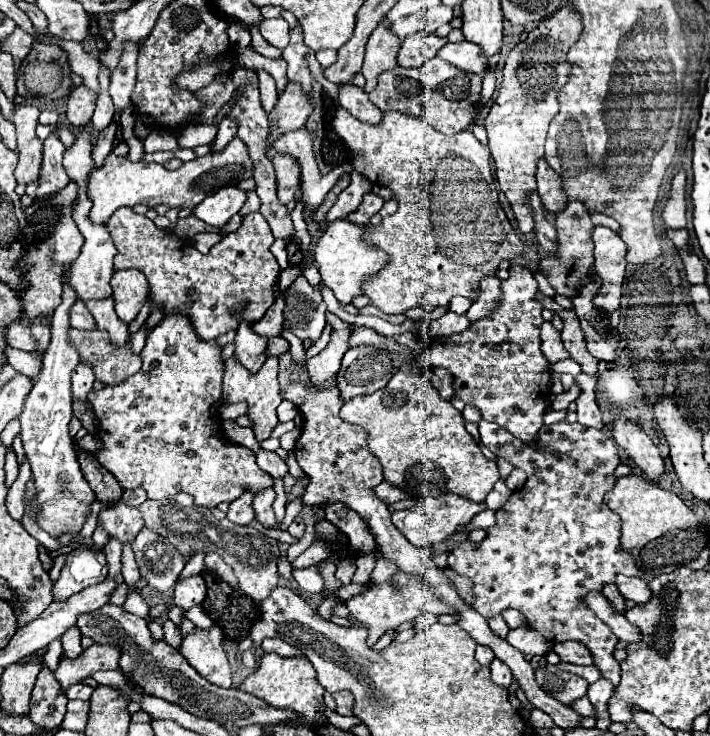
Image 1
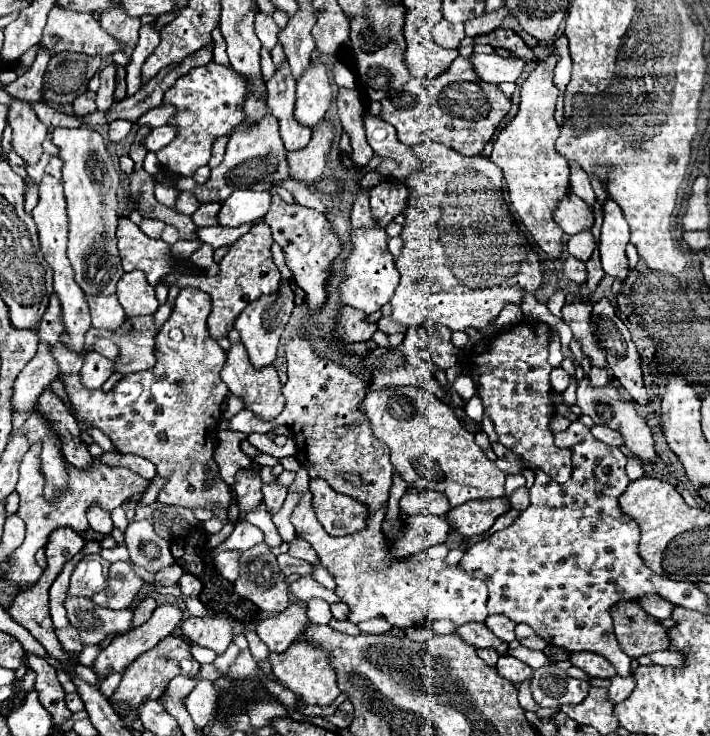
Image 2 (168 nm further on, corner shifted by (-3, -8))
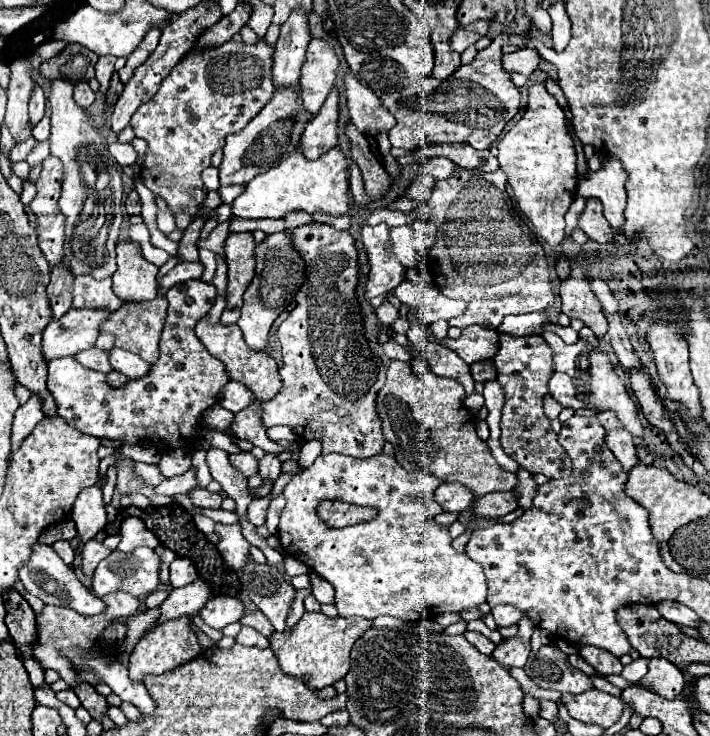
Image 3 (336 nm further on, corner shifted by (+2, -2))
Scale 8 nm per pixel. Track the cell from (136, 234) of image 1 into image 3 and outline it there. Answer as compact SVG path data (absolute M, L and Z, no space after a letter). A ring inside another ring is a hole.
M232 233L228 237L228 307L242 305L242 295L254 277L254 247L252 233Z

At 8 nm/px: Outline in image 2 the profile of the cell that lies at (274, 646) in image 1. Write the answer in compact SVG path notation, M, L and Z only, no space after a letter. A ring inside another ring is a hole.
M293 603L285 611L281 611L277 617L267 617L257 625L257 635L269 647L269 651L283 653L285 643L291 643L293 637L299 635L303 623L309 621L305 615L305 609L307 609L305 605ZM285 637L289 639L283 641Z

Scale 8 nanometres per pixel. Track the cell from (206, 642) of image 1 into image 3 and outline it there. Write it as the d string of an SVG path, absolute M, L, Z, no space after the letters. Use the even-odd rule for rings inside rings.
M230 595L210 597L200 611L204 623L214 629L224 629L230 623L236 623L242 615L244 615L244 603L238 597Z

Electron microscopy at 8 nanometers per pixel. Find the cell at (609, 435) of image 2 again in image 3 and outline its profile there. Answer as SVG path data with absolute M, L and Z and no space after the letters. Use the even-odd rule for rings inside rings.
M624 429L608 431L606 445L616 455L616 459L622 463L624 471L630 471L638 463L638 455L636 455L636 447L634 447L634 437L628 431L624 431Z

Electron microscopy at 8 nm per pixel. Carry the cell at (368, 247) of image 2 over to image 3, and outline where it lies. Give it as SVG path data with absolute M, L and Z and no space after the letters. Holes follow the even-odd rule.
M364 225L362 227L364 247L370 259L370 277L366 283L366 297L378 297L382 293L394 291L406 277L404 265L394 257L390 243L388 225Z

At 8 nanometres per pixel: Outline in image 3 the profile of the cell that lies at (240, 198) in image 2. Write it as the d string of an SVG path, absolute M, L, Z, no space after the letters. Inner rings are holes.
M332 147L314 161L308 161L302 153L294 151L288 159L280 161L270 171L256 175L246 185L246 191L234 199L232 213L246 219L284 219L292 211L306 211L310 215L328 213L340 217L348 215L350 203L348 159L338 147Z

